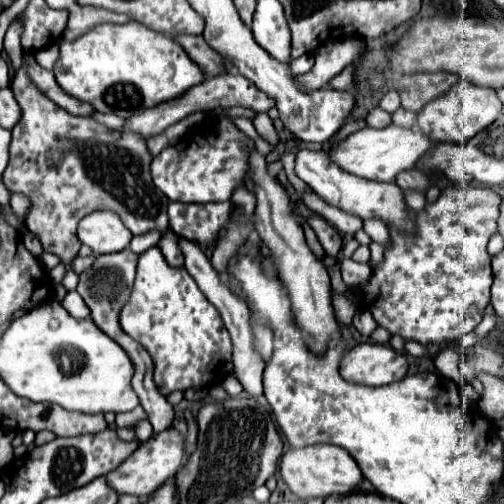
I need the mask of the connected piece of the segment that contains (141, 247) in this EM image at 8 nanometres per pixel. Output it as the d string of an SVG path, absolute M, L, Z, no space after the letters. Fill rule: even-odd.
M149 230L149 232L145 232L145 234L133 236L129 248L131 248L135 254L141 254L141 252L145 252L147 248L151 248L153 244L157 244L157 242L161 240L161 234L163 234L163 232L159 232L159 230Z

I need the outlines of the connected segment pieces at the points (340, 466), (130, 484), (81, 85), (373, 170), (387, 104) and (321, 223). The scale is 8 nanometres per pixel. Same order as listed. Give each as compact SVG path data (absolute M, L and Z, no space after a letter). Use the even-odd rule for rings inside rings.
M311 444L303 448L289 448L281 456L281 478L291 488L291 492L299 498L317 498L317 496L331 496L331 494L349 494L357 488L363 474L351 454L333 444Z
M175 428L167 432L151 436L147 442L141 442L139 448L115 468L115 472L107 472L105 480L117 494L133 494L139 498L147 498L153 490L157 490L165 480L177 474L181 462L185 458L185 436L179 434Z
M129 20L127 24L99 24L79 40L63 40L59 46L61 56L55 64L59 86L67 94L89 102L97 112L111 112L121 118L173 100L205 80L203 70L173 38L137 20Z
M391 124L381 130L367 126L359 132L353 132L345 140L335 142L327 154L331 156L333 164L339 164L339 168L349 174L377 182L395 182L395 176L403 170L411 170L417 160L429 150L429 146L431 140L419 128L399 128Z
M389 90L389 92L381 98L379 106L381 106L383 110L387 110L387 112L395 112L395 110L401 106L401 102L399 102L399 94L397 94L395 90Z
M311 216L309 226L315 230L325 254L335 258L339 254L339 250L341 250L341 234L331 224L327 224L321 216Z

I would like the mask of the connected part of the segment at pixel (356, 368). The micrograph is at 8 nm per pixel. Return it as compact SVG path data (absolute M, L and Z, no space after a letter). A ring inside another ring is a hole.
M361 342L345 352L339 374L351 384L385 386L407 374L407 360L391 346L377 342Z

